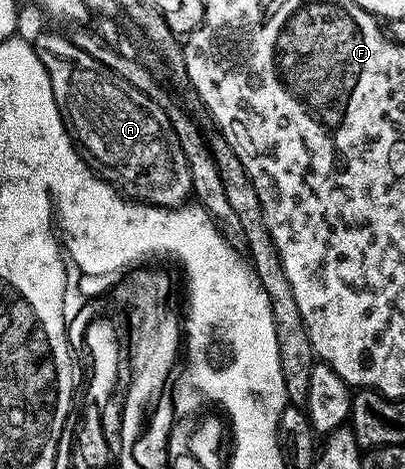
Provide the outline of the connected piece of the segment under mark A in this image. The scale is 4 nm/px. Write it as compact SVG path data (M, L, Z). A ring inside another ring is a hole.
M40 33L34 37L34 44L38 59L42 59L42 67L46 67L50 75L52 93L56 96L56 105L72 144L80 150L81 157L87 161L93 173L133 201L161 205L163 209L183 206L193 196L190 167L182 151L182 143L178 143L178 135L174 135L174 127L170 127L166 111L142 95L138 87L130 87L130 83L110 71L110 67L101 65L97 59L86 55L86 51L79 50L68 35Z

